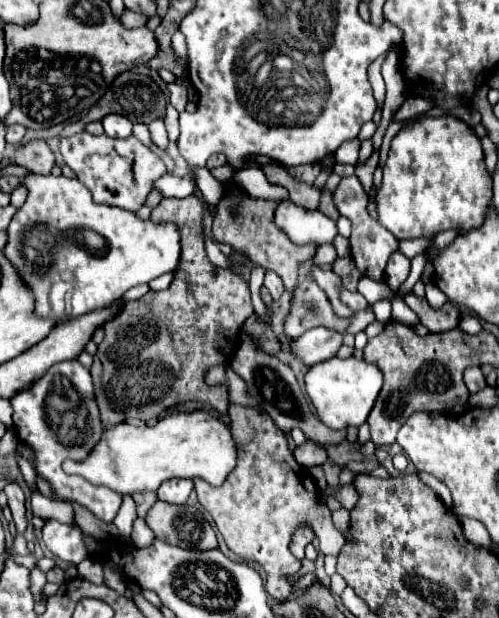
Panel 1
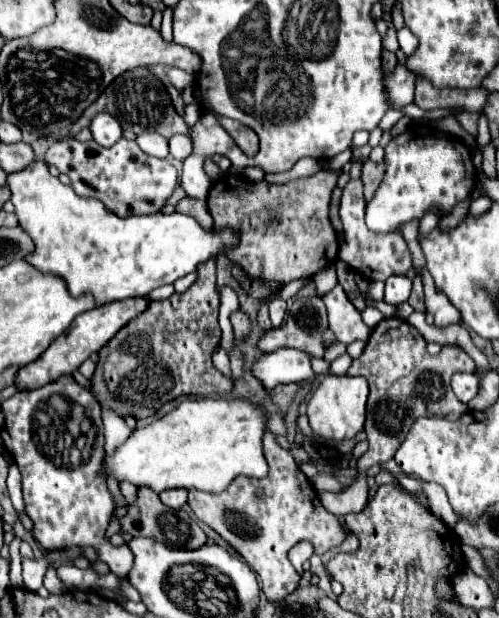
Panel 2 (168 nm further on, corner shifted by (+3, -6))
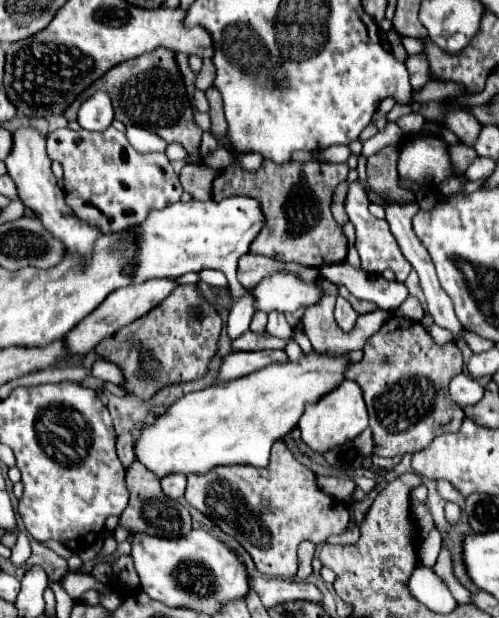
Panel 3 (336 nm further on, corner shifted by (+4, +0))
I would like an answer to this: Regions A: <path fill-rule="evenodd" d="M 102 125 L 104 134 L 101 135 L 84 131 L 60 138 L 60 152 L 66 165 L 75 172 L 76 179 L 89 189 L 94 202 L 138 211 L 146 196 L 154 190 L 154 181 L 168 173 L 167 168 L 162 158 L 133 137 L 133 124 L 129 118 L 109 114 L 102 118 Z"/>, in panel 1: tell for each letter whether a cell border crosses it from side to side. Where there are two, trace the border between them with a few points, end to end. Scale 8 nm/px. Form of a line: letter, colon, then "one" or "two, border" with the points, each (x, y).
A: two, border (104, 134), (118, 138), (131, 135)

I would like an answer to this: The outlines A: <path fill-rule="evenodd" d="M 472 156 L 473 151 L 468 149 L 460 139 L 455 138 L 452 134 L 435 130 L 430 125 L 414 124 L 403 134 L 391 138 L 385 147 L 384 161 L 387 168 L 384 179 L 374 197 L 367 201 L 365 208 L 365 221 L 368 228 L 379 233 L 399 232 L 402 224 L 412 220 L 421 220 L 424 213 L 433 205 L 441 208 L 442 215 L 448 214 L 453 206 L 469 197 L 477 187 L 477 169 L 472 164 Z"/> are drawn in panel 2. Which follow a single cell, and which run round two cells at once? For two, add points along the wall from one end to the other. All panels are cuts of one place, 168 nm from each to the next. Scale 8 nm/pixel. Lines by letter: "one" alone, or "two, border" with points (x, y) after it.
A: one

